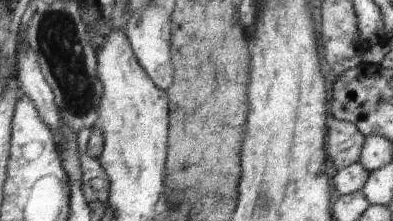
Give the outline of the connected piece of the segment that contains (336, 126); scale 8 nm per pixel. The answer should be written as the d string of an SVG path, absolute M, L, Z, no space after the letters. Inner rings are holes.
M328 116L328 156L335 168L340 170L360 162L360 151L364 146L365 136L349 122Z

